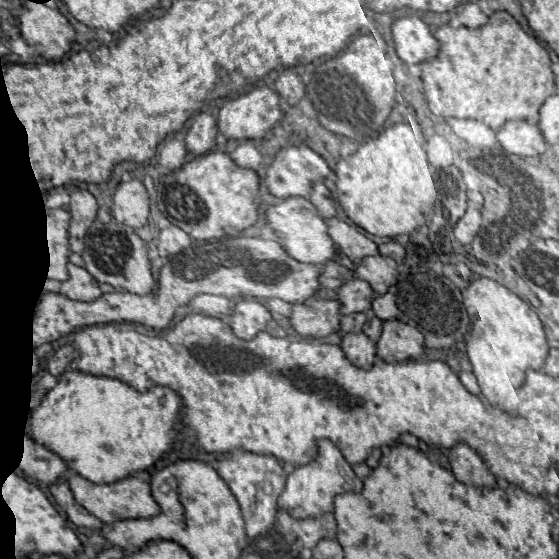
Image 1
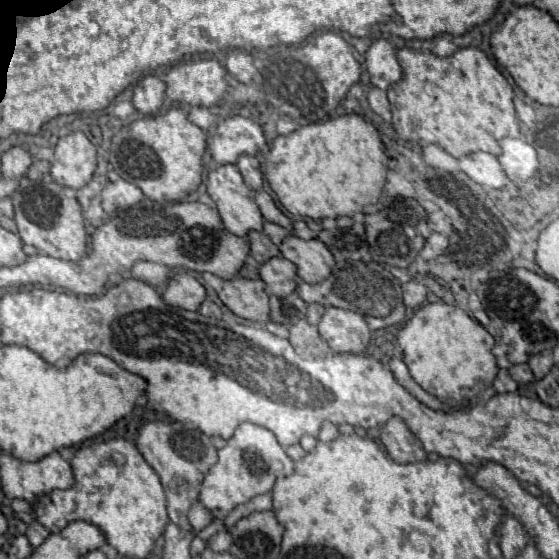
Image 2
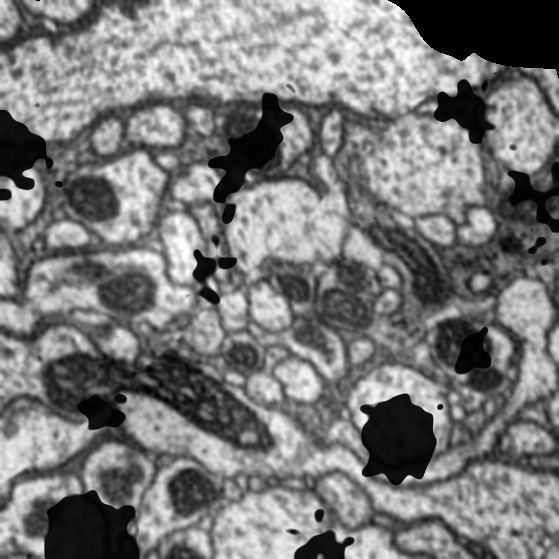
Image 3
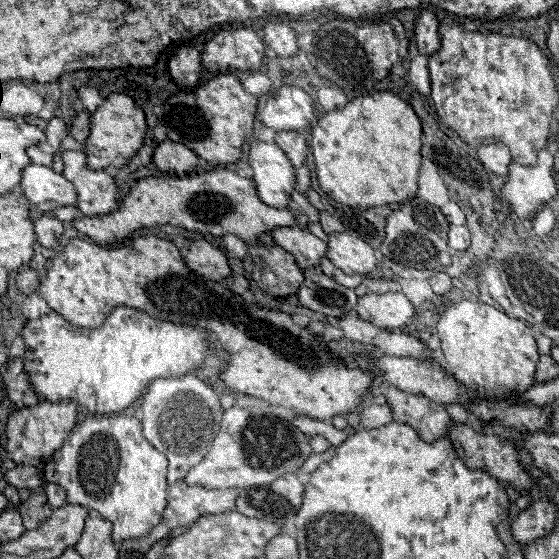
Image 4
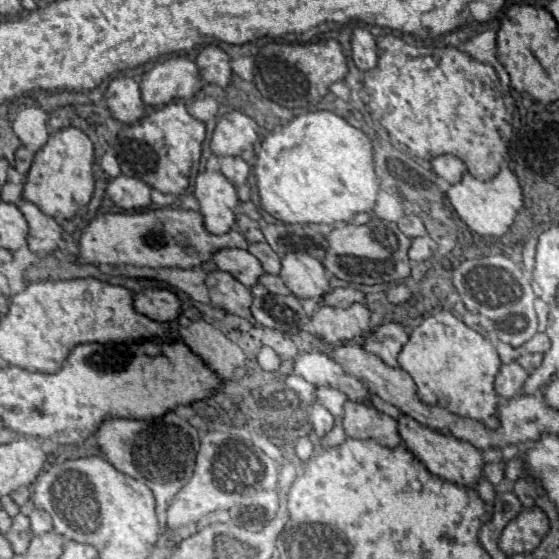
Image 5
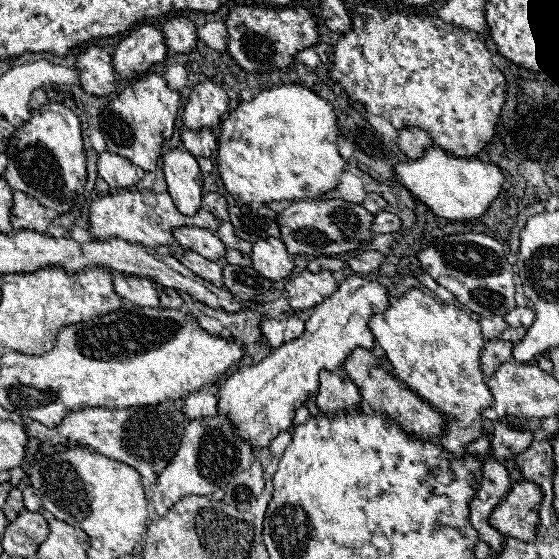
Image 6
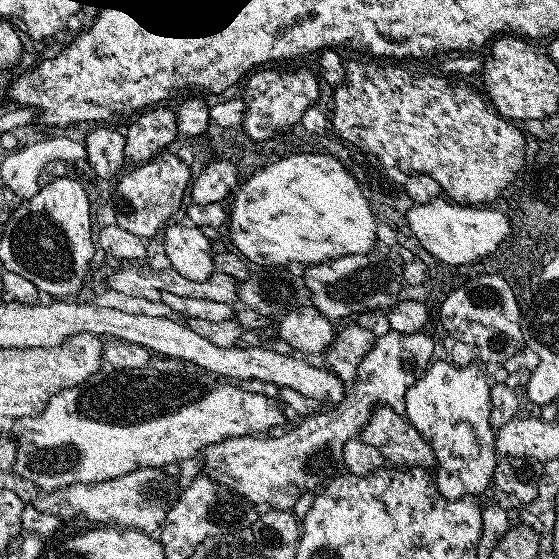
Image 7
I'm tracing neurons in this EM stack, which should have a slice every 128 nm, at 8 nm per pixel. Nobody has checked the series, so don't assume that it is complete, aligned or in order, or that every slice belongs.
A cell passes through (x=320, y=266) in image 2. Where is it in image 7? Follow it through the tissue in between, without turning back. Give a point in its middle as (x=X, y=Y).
(x=308, y=332)

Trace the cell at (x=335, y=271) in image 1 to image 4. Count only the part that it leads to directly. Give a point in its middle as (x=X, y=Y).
(x=305, y=213)

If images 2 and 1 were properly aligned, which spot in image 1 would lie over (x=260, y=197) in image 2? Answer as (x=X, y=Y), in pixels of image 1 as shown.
(x=332, y=226)

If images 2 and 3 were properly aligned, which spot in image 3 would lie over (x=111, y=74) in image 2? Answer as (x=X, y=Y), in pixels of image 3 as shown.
(x=83, y=111)

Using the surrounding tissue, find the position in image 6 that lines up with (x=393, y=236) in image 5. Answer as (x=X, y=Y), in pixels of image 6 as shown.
(x=360, y=210)

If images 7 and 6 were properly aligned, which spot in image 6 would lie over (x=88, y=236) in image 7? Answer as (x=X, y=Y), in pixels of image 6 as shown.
(x=84, y=163)

